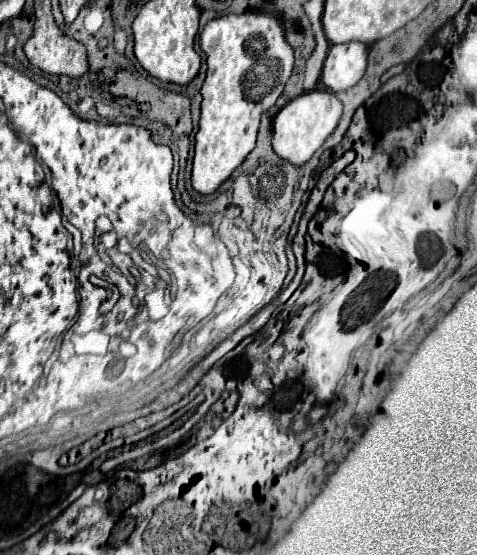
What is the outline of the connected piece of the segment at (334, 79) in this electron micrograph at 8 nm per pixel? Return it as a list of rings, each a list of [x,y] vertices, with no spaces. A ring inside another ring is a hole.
[[[359,41],[331,45],[321,73],[323,83],[333,93],[339,93],[343,89],[351,89],[353,85],[357,85],[367,69],[367,53],[369,53],[369,47]]]

